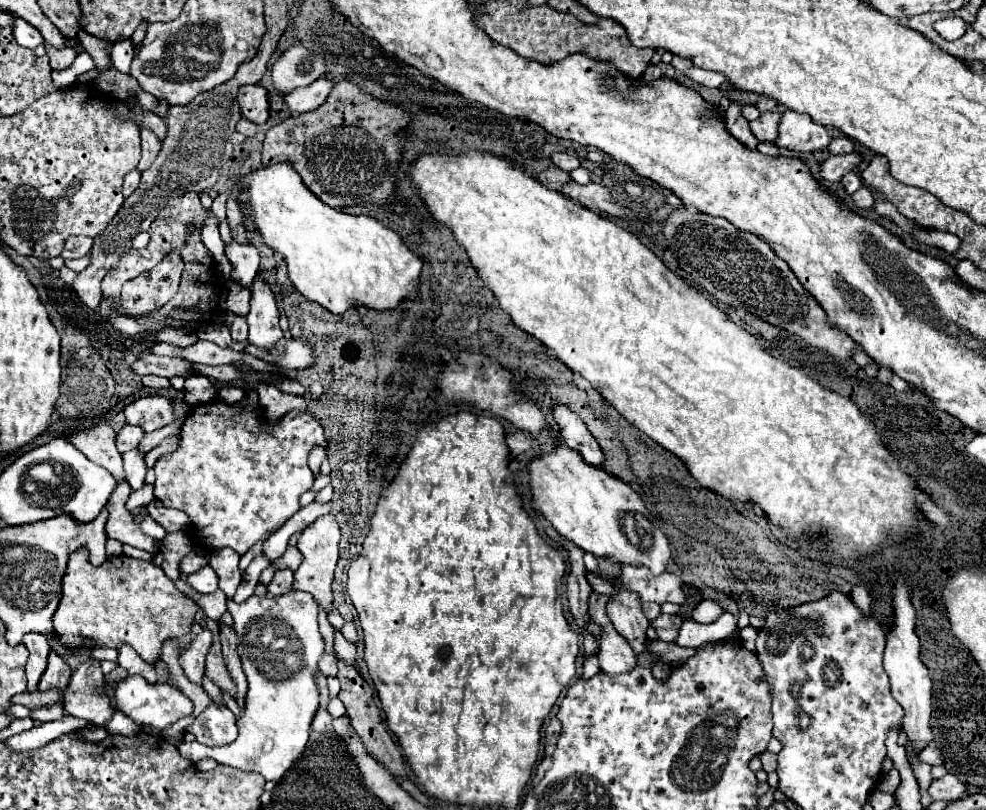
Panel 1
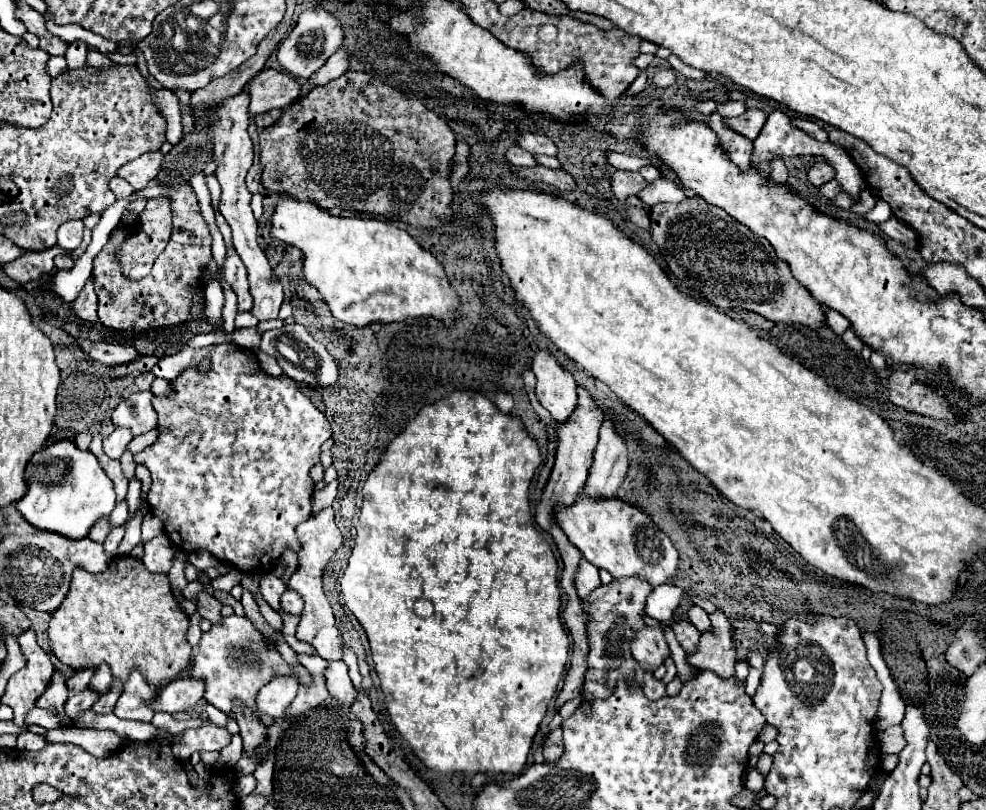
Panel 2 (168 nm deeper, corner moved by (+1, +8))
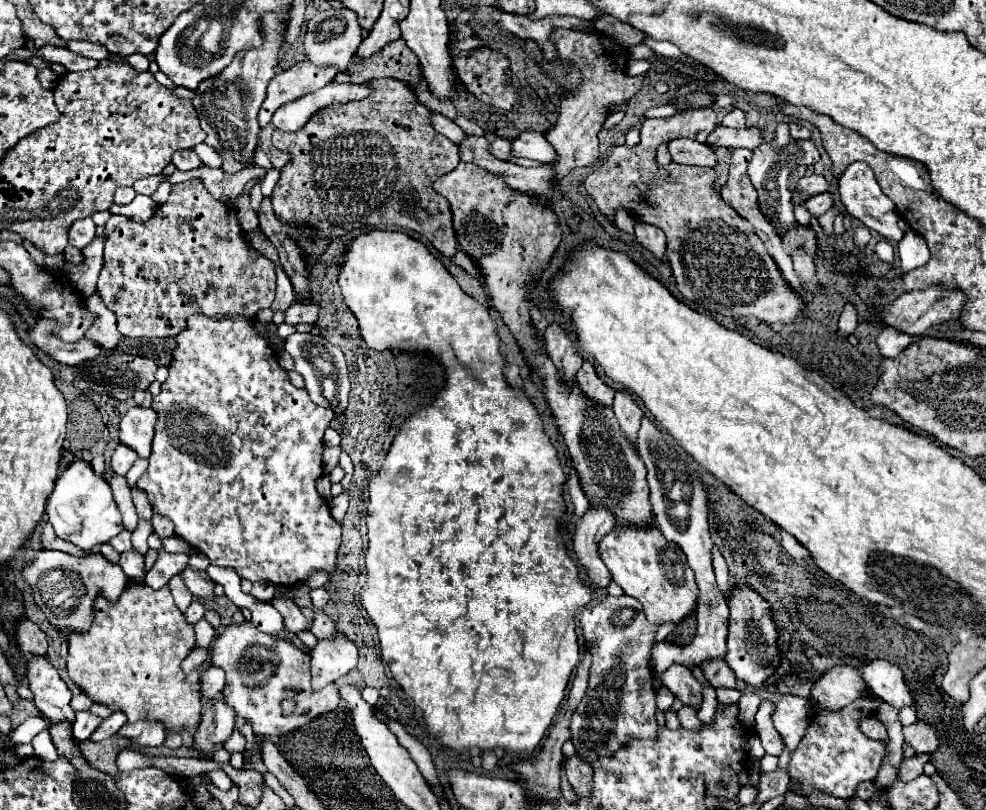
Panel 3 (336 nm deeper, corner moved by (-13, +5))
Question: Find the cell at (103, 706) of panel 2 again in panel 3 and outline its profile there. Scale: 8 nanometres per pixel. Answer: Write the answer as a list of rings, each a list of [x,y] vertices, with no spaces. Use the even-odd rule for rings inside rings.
[[[114,712],[112,716],[108,716],[106,720],[100,722],[100,726],[94,730],[94,734],[90,736],[92,742],[100,742],[100,740],[106,740],[110,736],[114,736],[122,726],[126,724],[126,718],[120,714],[120,712]]]

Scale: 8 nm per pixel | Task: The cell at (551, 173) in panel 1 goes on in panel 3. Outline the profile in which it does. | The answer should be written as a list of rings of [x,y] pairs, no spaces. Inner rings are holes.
[[[494,138],[494,140],[490,142],[488,150],[490,150],[492,156],[496,156],[496,158],[500,158],[500,160],[510,160],[510,158],[512,158],[512,154],[510,154],[510,142],[504,140],[504,138]]]

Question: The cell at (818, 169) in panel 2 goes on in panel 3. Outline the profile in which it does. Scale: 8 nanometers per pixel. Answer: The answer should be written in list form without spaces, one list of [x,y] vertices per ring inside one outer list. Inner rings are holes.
[[[812,174],[812,176],[800,178],[800,180],[796,182],[796,186],[794,186],[794,192],[796,192],[796,194],[806,194],[806,196],[816,196],[816,194],[826,192],[828,186],[830,186],[830,182],[828,182],[824,176]]]

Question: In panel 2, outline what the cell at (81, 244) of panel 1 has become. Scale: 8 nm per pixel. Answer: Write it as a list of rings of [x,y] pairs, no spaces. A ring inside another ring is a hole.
[[[66,221],[58,229],[58,245],[66,251],[72,251],[82,243],[82,233],[84,233],[82,221]]]

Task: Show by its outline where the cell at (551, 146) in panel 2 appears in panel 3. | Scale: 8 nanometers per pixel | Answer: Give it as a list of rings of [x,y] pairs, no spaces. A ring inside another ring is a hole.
[[[524,132],[516,140],[510,142],[510,150],[516,158],[530,158],[542,164],[550,164],[556,160],[556,152],[548,146],[542,132]]]

